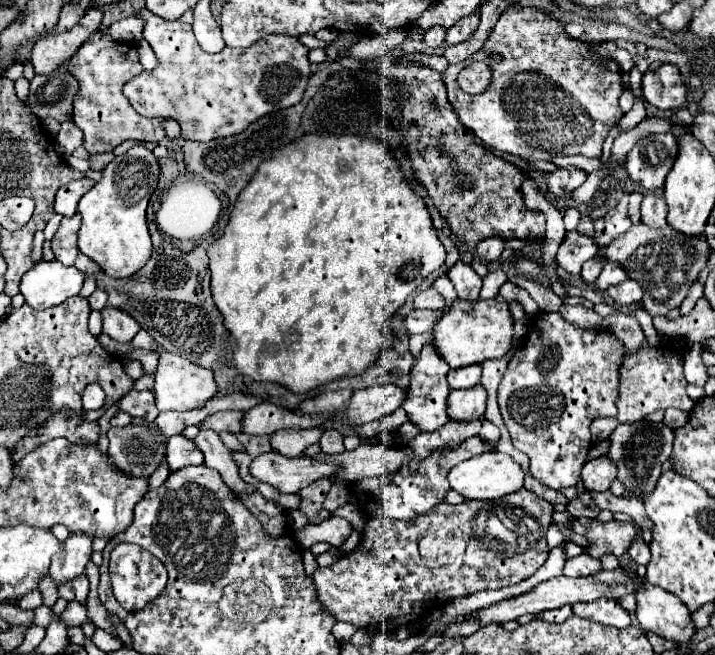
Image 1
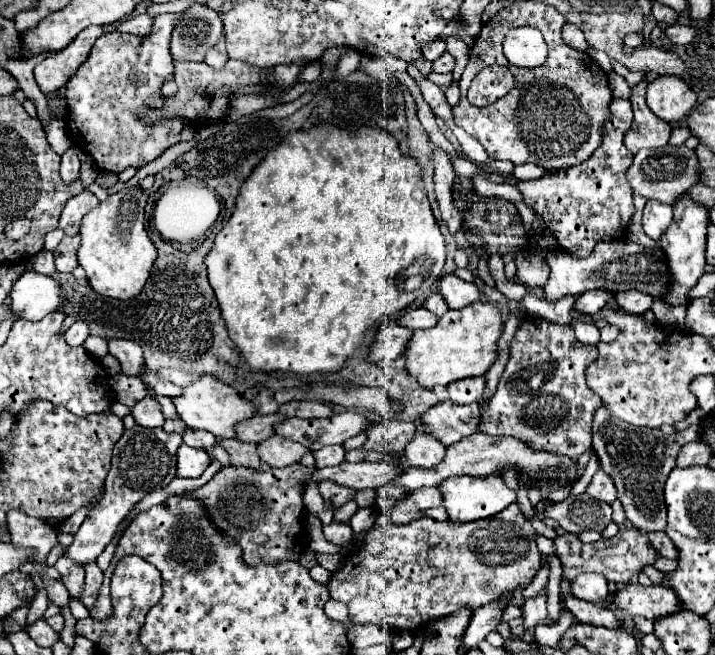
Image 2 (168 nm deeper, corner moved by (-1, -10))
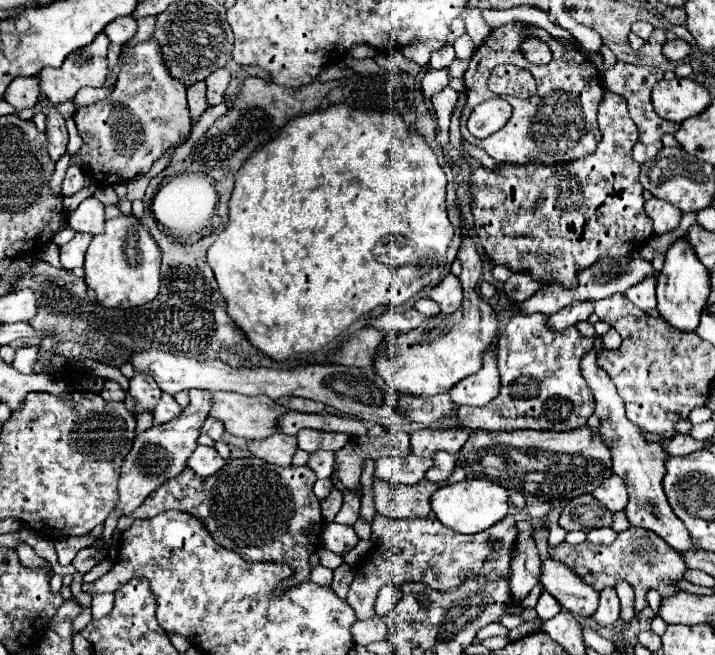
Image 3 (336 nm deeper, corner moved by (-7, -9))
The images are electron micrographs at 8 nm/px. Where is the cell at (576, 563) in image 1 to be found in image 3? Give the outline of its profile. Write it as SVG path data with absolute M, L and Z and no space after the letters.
M604 589L600 593L600 605L596 609L596 613L592 615L592 619L600 625L600 627L612 627L620 617L620 603L616 597L614 589Z

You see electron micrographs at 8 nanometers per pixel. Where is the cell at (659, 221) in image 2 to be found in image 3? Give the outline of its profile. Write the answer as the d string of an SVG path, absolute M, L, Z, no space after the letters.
M652 197L650 201L644 203L644 211L654 221L654 233L658 233L658 235L676 229L680 223L680 217L682 217L680 209L676 209L674 205L670 205L666 201L660 201L656 197Z

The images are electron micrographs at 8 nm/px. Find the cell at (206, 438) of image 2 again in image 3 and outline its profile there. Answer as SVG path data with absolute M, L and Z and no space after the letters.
M208 417L204 427L202 427L202 433L206 433L206 435L222 435L224 433L224 423Z

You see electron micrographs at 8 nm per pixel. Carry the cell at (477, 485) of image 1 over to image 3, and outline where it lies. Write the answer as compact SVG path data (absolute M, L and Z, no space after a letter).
M472 479L472 481L444 485L444 487L436 489L436 493L432 493L432 497L430 497L430 507L442 525L446 525L458 533L480 533L506 517L508 495L502 485L484 481L484 479Z

